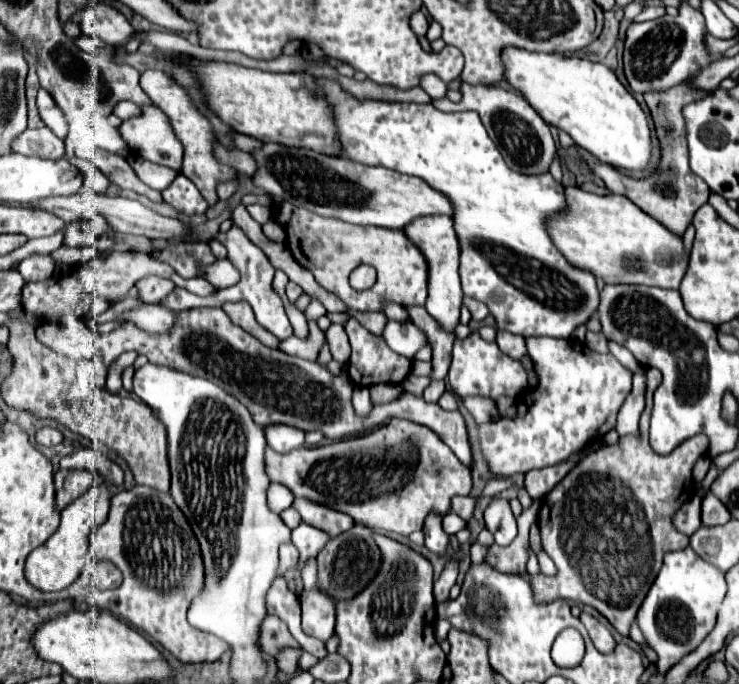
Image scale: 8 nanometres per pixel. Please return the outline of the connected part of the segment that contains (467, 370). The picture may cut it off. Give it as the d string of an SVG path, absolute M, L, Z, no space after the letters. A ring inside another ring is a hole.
M473 332L465 340L457 338L453 344L453 362L449 368L449 386L459 396L483 396L483 398L501 398L501 396L517 396L527 388L527 374L521 364L513 358L507 358L495 342L485 342L479 332Z

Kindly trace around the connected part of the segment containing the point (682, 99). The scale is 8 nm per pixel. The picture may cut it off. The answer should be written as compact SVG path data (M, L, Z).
M689 80L679 84L679 86L673 86L671 90L665 90L665 92L645 94L645 102L647 102L647 106L651 110L651 116L653 116L653 122L655 122L655 130L657 130L657 138L661 142L661 152L663 152L659 170L651 178L633 180L633 178L625 176L623 172L619 172L617 168L599 162L589 152L585 152L583 148L577 146L577 152L579 152L581 160L585 160L589 164L591 172L595 176L599 176L613 194L627 196L633 204L637 204L641 210L645 210L649 216L659 220L665 228L669 228L675 234L683 234L685 232L685 228L689 226L693 214L707 202L707 198L711 194L709 186L689 168L689 154L687 154L687 142L685 142L685 126L683 126L683 116L681 116L681 108L687 102L693 102L695 98L701 98L701 96L705 96L705 92L691 90Z

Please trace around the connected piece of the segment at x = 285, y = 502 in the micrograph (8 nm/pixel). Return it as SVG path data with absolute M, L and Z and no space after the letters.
M271 484L269 492L267 492L267 502L271 504L271 510L275 510L279 514L293 504L293 494L289 490L285 490L285 486L281 486L281 484Z

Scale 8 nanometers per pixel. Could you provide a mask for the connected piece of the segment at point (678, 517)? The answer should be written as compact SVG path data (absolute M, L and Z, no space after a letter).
M687 502L673 518L679 532L691 536L701 526L701 502Z

